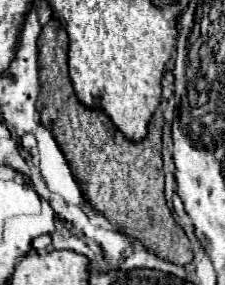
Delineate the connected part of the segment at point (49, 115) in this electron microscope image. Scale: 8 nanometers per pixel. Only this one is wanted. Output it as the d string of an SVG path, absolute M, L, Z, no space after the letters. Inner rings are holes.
M51 20L41 30L37 48L41 82L37 112L41 116L41 124L55 136L89 204L99 210L121 234L141 242L159 258L181 266L189 264L193 260L191 242L183 228L173 220L163 194L163 104L149 122L147 136L141 142L129 142L119 134L119 130L103 112L85 110L85 106L77 100L67 74L68 35L57 20Z

